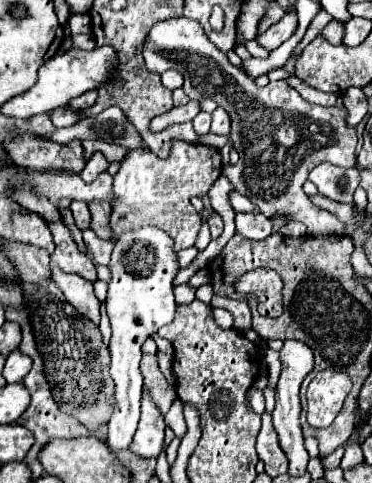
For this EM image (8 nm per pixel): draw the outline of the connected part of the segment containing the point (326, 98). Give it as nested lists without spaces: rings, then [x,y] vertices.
[[[290,78],[288,84],[292,88],[296,88],[302,94],[302,98],[306,98],[308,102],[314,102],[314,104],[320,104],[320,106],[342,106],[342,96],[340,94],[330,94],[330,92],[314,90],[312,86],[306,86],[298,78]]]

